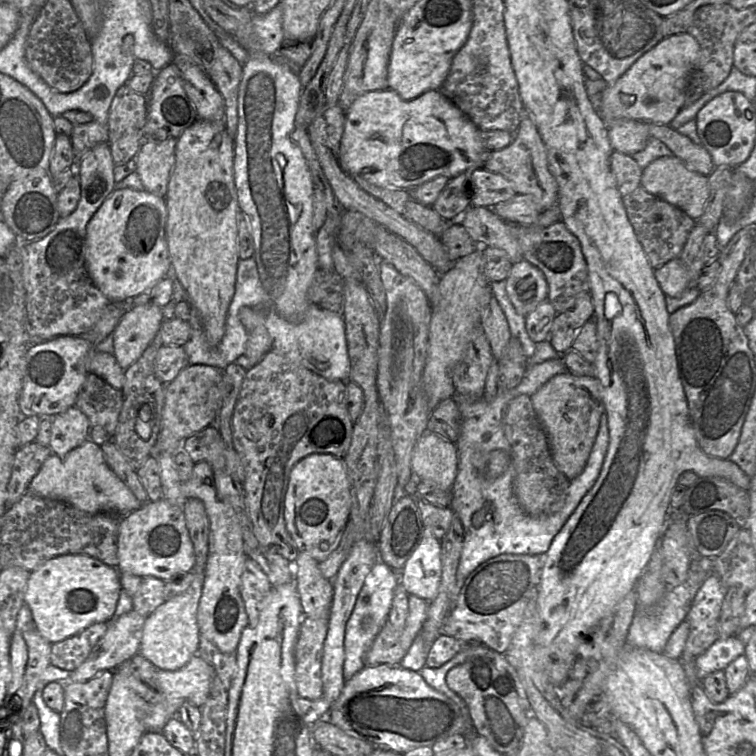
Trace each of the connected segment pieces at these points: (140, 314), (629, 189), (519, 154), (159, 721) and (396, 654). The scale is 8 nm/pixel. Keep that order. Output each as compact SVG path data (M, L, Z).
M129 307L113 332L114 356L124 370L136 362L156 338L164 318L162 307Z
M617 151L612 152L610 169L622 197L632 193L641 186L643 169L632 156Z
M525 108L512 142L496 151L486 150L480 156L480 163L477 163L477 165L478 168L504 176L514 185L517 193L532 196L541 211L549 209L558 202L558 185L549 168L545 144L534 121L525 112Z
M194 655L190 661L176 671L156 669L156 694L154 703L149 705L149 714L145 717L146 731L160 732L166 723L173 717L178 717L178 710L183 703L191 703L202 707L207 701L211 683L214 677L214 670L199 655Z
M398 573L398 585L395 589L394 598L392 602L392 606L390 609L388 621L384 625L384 627L380 630L378 635L376 636L374 642L371 647L367 651L365 655L365 663L366 665L379 665L379 664L389 664L389 665L397 665L401 662L404 656L409 651L411 645L419 635L423 623L426 620L428 613L429 601L422 599L415 595L409 595L404 587L399 583L399 573Z

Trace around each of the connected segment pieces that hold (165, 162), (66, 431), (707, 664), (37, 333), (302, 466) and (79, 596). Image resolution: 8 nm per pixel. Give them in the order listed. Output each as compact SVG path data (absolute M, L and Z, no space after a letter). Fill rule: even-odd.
M147 138L138 151L136 173L150 193L166 198L168 184L175 164L177 138L165 140Z
M73 405L51 418L49 448L56 455L65 455L89 438L90 429L86 415Z
M738 636L719 638L694 659L697 678L702 681L712 672L725 670L734 659L744 654L744 651L745 645Z
M108 142L99 143L89 150L76 165L81 195L75 210L60 218L45 237L26 243L22 249L28 333L35 341L64 335L79 336L87 332L110 303L88 273L85 252L87 224L115 189L114 166Z
M314 453L293 466L285 496L284 518L299 552L307 553L319 563L327 559L338 545L350 510L350 482L343 458Z
M85 554L53 557L30 572L24 603L30 608L40 635L50 644L73 636L90 625L107 622L114 614L121 591L116 567Z

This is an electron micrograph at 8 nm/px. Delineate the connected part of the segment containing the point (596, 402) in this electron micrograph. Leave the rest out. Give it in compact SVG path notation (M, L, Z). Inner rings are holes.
M564 372L553 376L531 396L533 408L548 438L552 459L560 472L572 480L585 468L605 412L600 384L592 376Z

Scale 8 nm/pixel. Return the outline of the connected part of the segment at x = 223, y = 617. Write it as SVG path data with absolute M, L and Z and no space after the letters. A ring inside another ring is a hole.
M206 461L194 464L191 478L182 483L182 493L186 498L201 500L210 521L206 573L197 612L199 636L203 635L223 653L236 653L242 631L248 626L241 595L241 577L248 556L239 520L233 507L220 498L214 485L214 471Z

